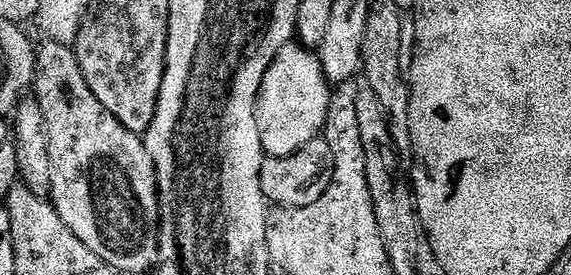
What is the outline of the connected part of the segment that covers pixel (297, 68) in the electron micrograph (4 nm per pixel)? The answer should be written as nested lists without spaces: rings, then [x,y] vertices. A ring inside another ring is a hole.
[[[297,41],[278,48],[268,73],[264,73],[258,107],[254,110],[263,152],[272,158],[286,158],[319,138],[325,132],[326,118],[332,110],[330,90],[332,84],[326,79],[319,56],[311,48]]]

